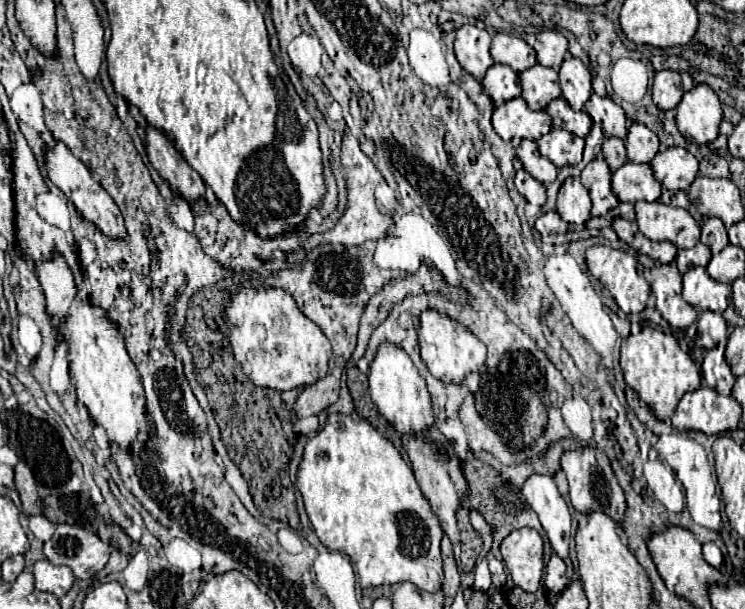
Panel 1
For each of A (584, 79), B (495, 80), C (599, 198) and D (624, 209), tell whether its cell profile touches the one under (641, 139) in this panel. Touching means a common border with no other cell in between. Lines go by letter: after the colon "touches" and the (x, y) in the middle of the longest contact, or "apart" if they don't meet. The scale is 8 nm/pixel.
A: apart
B: apart
C: apart
D: apart

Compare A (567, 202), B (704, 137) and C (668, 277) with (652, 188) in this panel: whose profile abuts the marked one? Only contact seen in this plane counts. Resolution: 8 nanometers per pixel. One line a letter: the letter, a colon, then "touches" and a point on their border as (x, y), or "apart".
A: apart
B: apart
C: apart

